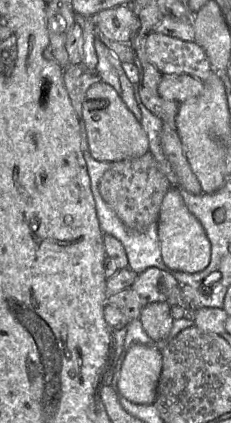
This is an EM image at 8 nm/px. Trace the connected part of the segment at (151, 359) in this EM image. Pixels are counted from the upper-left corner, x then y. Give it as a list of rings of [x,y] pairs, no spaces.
[[[142,344],[132,345],[122,362],[117,382],[119,394],[136,404],[153,404],[161,367],[160,350]]]

